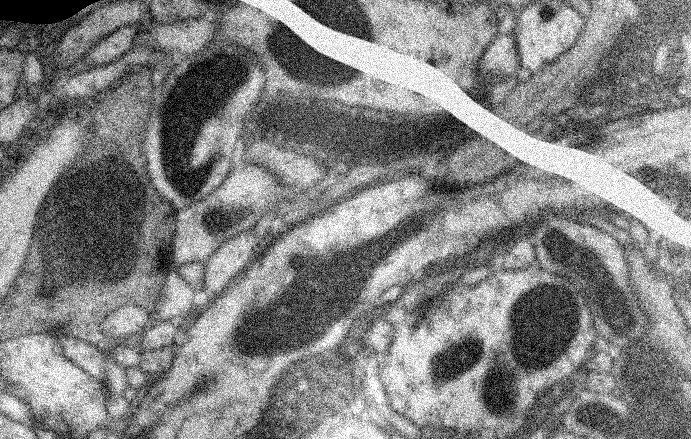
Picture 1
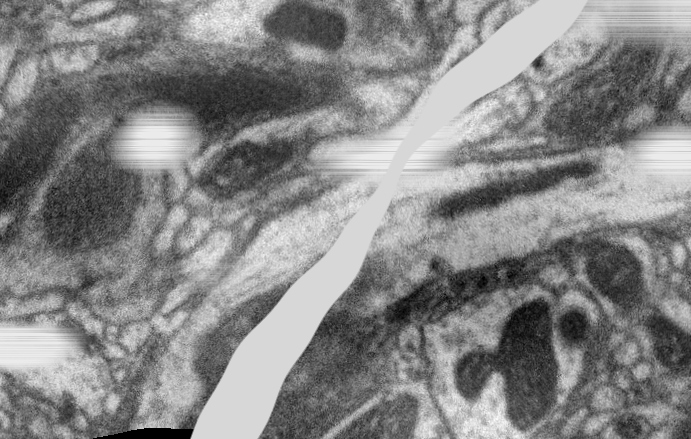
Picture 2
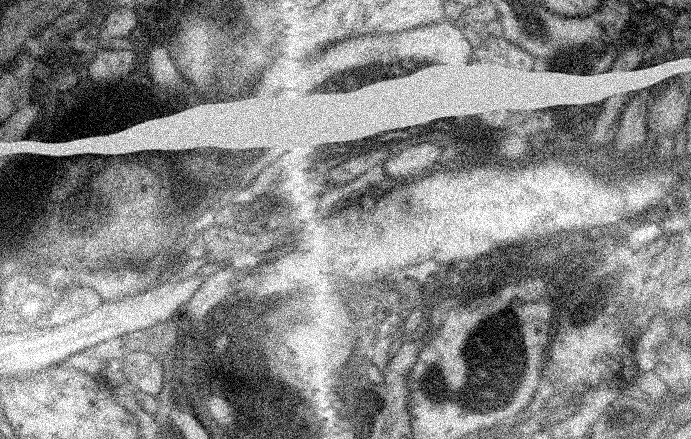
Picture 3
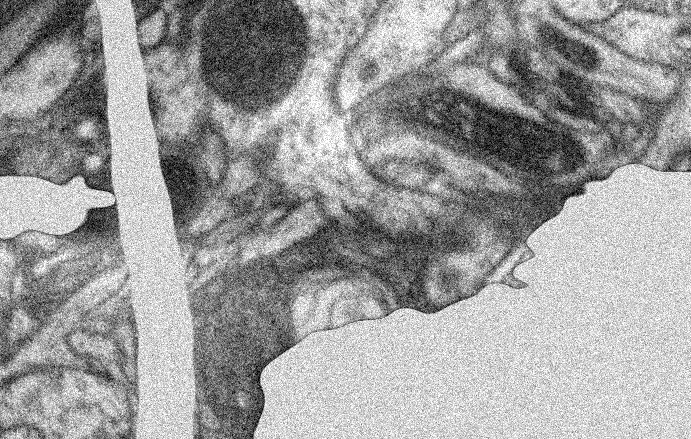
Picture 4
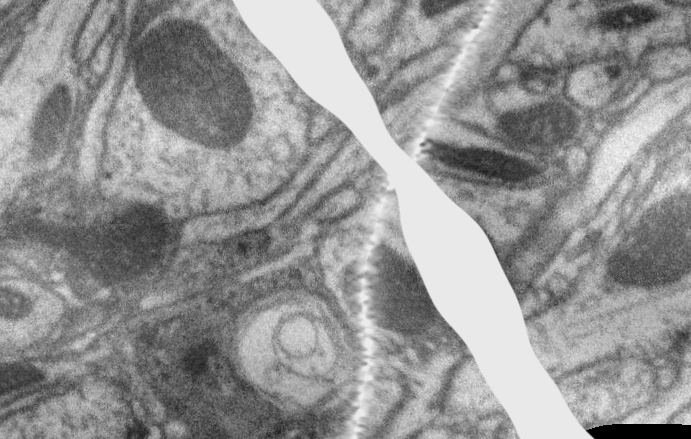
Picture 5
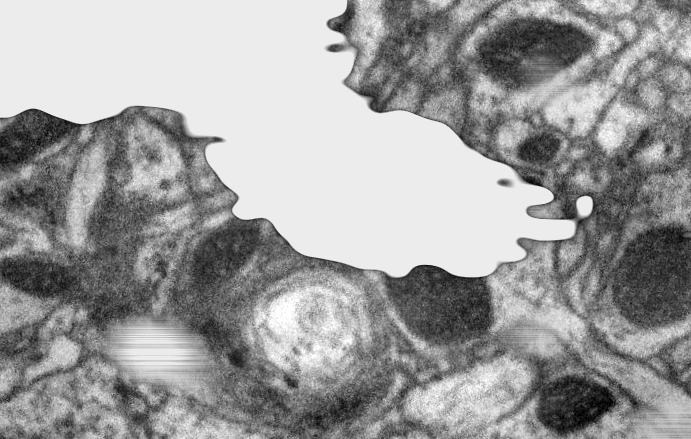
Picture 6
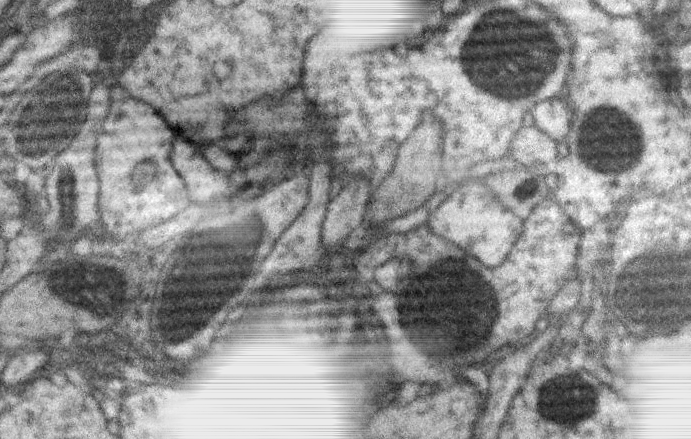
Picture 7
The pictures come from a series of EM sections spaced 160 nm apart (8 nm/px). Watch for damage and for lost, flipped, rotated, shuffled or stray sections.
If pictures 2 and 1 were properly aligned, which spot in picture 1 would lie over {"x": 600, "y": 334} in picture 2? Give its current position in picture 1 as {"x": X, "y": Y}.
{"x": 573, "y": 327}

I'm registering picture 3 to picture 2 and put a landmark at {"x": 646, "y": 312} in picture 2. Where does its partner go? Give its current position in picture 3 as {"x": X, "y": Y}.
{"x": 618, "y": 310}

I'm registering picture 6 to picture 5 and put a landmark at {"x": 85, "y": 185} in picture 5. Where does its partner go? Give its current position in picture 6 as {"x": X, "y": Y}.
{"x": 98, "y": 148}

